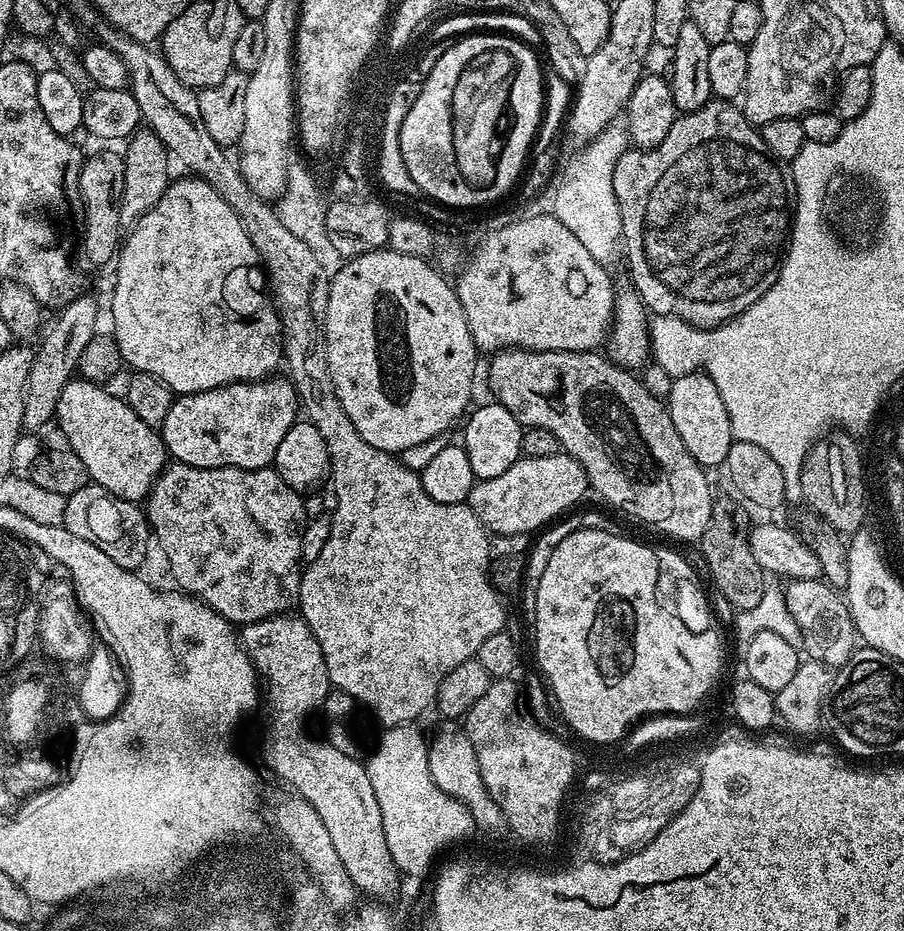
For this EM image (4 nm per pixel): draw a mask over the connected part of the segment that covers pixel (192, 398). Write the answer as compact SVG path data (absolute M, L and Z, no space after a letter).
M276 374L263 380L177 395L162 425L162 439L169 457L181 464L199 468L266 468L275 461L286 430L297 420L296 389L291 380Z

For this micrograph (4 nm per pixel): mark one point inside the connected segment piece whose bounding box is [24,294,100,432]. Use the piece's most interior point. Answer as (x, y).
(56, 362)

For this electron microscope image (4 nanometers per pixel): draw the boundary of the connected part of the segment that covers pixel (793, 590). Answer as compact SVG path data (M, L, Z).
M819 578L792 580L784 588L784 597L794 622L798 622L798 630L804 639L803 651L807 659L827 664L833 670L843 668L858 647L858 637L852 624L852 615L848 613L847 603L842 599L841 593Z

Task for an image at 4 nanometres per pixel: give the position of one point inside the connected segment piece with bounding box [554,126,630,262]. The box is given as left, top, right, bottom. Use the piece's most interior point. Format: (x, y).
(585, 204)

